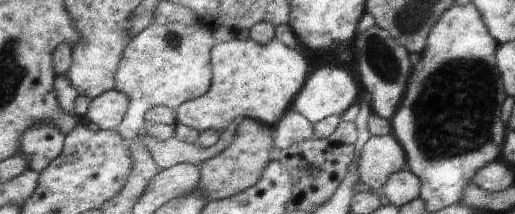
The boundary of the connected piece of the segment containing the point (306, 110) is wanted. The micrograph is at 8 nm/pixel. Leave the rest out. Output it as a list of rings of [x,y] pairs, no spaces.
[[[320,67],[310,75],[305,88],[298,93],[293,111],[314,125],[330,116],[344,114],[354,103],[356,95],[356,85],[346,71],[336,67]]]

